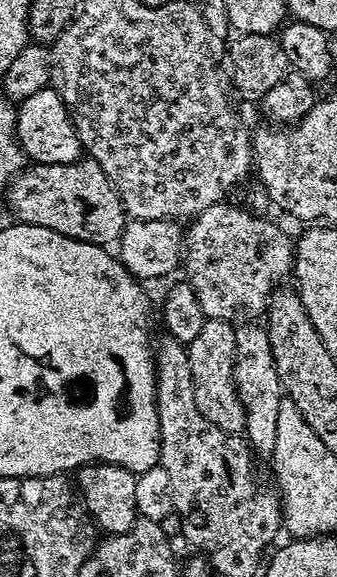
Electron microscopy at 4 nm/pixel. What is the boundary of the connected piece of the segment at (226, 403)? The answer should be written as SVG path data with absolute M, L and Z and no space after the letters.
M206 319L199 337L187 345L191 361L191 377L195 381L195 405L199 405L199 413L211 421L211 425L219 425L228 435L241 435L245 429L245 406L239 401L237 387L233 383L233 366L235 365L235 327L227 319Z

